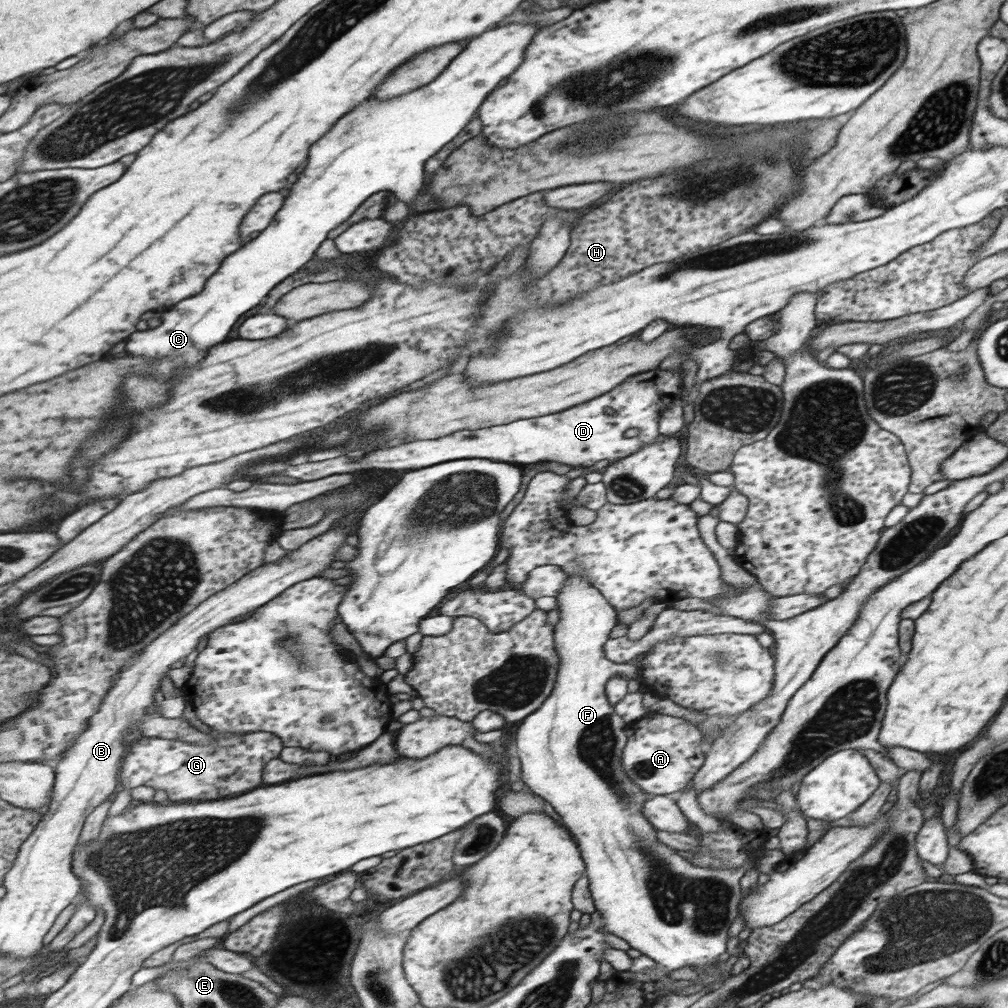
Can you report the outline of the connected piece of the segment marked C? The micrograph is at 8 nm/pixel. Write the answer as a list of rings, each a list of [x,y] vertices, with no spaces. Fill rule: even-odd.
[[[510,23],[502,28],[494,28],[492,32],[484,32],[482,36],[476,36],[476,40],[470,40],[468,46],[450,62],[450,66],[447,66],[446,70],[443,70],[442,74],[430,84],[390,100],[378,100],[374,96],[374,100],[366,100],[364,104],[360,104],[360,108],[356,108],[350,116],[346,116],[340,124],[336,124],[336,130],[332,130],[324,140],[320,140],[314,146],[312,158],[309,158],[310,164],[299,174],[298,181],[291,186],[287,202],[279,212],[275,223],[266,231],[250,239],[240,251],[229,256],[219,272],[208,281],[204,292],[180,302],[174,310],[166,312],[164,324],[160,328],[148,330],[148,332],[136,332],[132,336],[132,340],[128,342],[130,354],[158,358],[158,364],[156,364],[156,374],[150,378],[138,376],[138,374],[128,376],[124,390],[126,390],[130,412],[122,412],[120,416],[124,418],[126,414],[130,416],[132,412],[148,410],[168,402],[170,398],[168,382],[172,378],[172,370],[176,372],[176,368],[194,366],[202,362],[208,356],[208,348],[226,342],[228,334],[232,334],[238,320],[250,310],[264,304],[264,300],[269,298],[279,284],[290,279],[292,275],[301,273],[306,268],[306,264],[314,260],[322,242],[330,238],[330,232],[336,230],[340,224],[344,224],[370,195],[388,191],[396,198],[400,198],[402,202],[408,202],[408,206],[414,210],[434,208],[432,196],[422,194],[424,162],[460,134],[476,114],[484,98],[492,90],[495,91],[502,80],[510,78],[510,74],[523,63],[527,48],[540,29],[540,25]]]

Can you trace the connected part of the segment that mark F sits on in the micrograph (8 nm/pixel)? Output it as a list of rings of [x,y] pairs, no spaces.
[[[576,572],[567,574],[565,585],[554,597],[561,616],[555,624],[555,648],[561,663],[555,690],[538,711],[516,727],[522,782],[526,789],[550,802],[577,838],[587,864],[588,890],[595,910],[606,922],[605,931],[624,939],[632,948],[666,968],[678,970],[682,966],[694,966],[700,982],[714,991],[730,976],[730,970],[724,968],[722,972],[718,968],[718,958],[726,952],[730,924],[738,918],[738,904],[742,900],[740,878],[753,868],[752,861],[746,860],[740,869],[700,867],[658,839],[658,831],[644,815],[644,806],[653,795],[634,784],[624,769],[622,754],[627,744],[627,722],[616,714],[607,699],[608,681],[616,676],[634,679],[639,669],[628,662],[616,664],[605,655],[606,640],[610,638],[612,626],[616,626],[616,610],[586,576]]]

